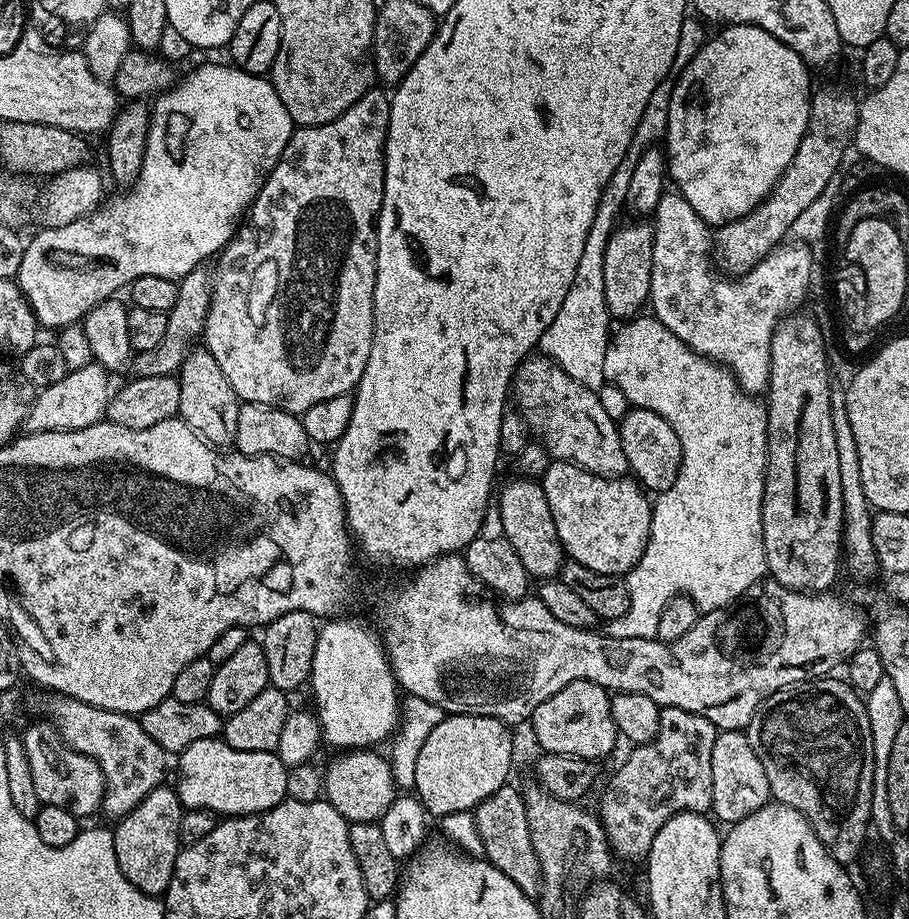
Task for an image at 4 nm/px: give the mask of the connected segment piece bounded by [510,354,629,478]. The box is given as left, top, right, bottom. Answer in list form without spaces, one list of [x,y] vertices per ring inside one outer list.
[[[533,354],[516,368],[516,375],[512,377],[510,400],[515,411],[519,412],[528,431],[548,451],[549,457],[556,462],[576,464],[599,476],[623,477],[629,471],[626,462],[626,450],[622,450],[622,438],[617,421],[612,420],[602,404],[597,393],[591,392],[586,386],[574,382],[566,370],[558,367],[553,360],[543,354]]]

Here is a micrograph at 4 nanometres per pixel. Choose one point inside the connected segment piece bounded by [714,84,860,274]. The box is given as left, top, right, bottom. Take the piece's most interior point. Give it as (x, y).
(832, 118)

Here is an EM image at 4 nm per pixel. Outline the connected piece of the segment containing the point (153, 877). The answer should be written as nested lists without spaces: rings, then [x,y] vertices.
[[[161,786],[155,788],[134,810],[119,817],[117,828],[114,828],[114,854],[118,858],[118,866],[122,874],[138,890],[145,892],[147,896],[163,897],[164,891],[170,886],[170,878],[174,874],[174,862],[181,850],[178,826],[185,814],[184,807],[175,787]]]

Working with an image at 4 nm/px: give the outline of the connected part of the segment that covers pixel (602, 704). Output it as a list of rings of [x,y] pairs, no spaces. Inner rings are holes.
[[[575,680],[570,686],[562,686],[558,694],[546,698],[530,717],[532,732],[544,752],[577,756],[579,760],[600,762],[616,748],[618,733],[614,726],[612,696],[607,688],[594,682]]]

